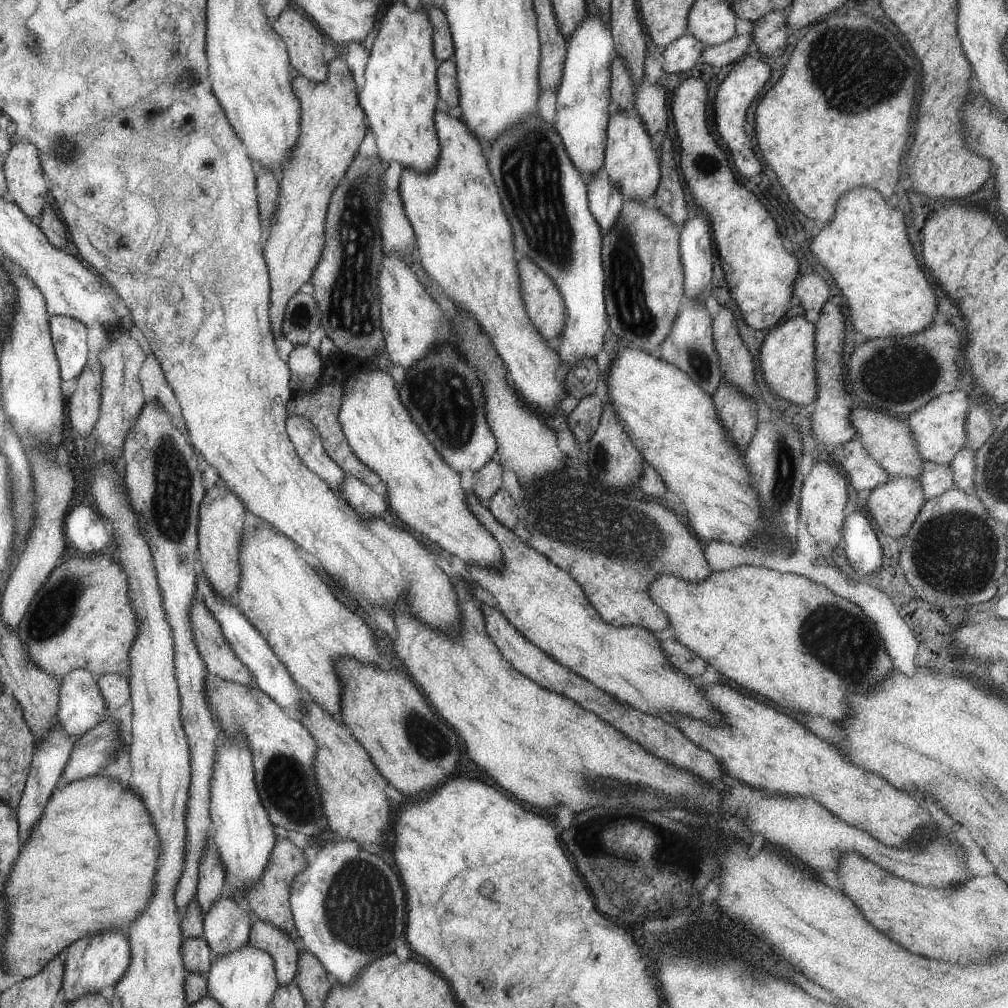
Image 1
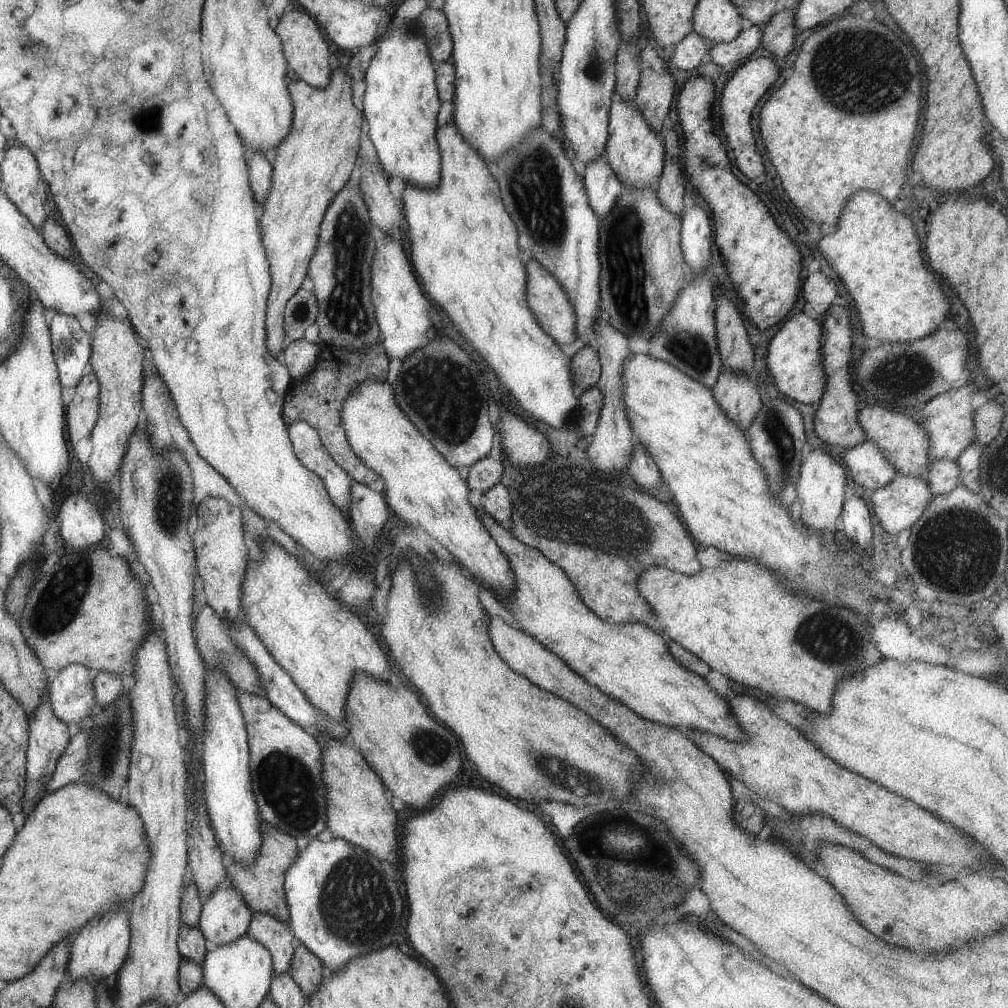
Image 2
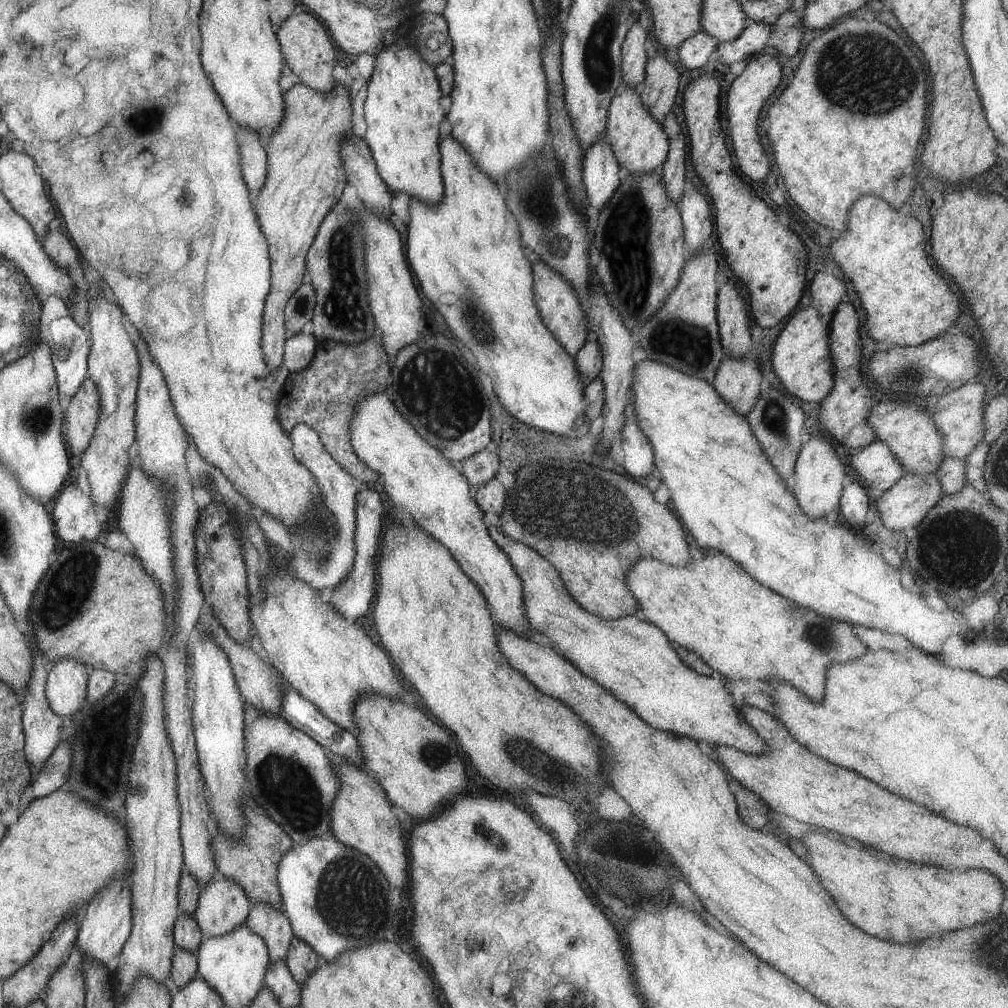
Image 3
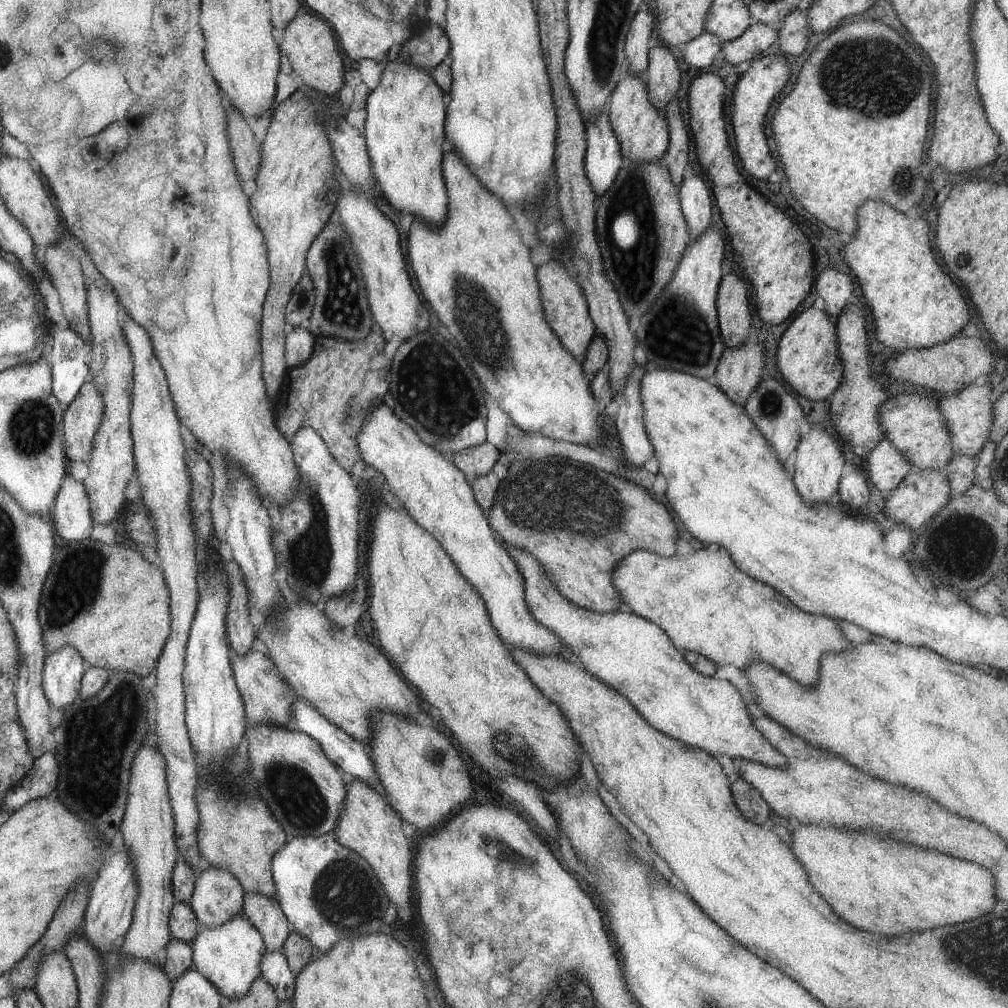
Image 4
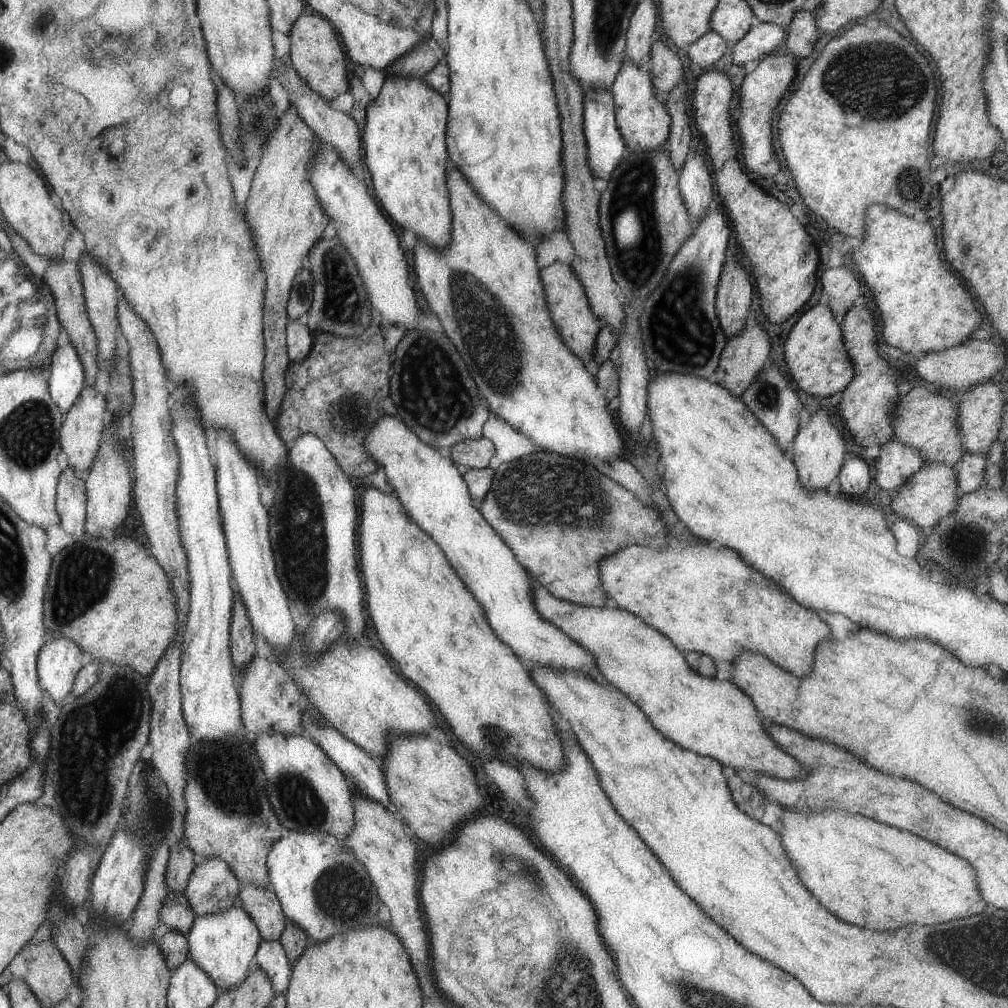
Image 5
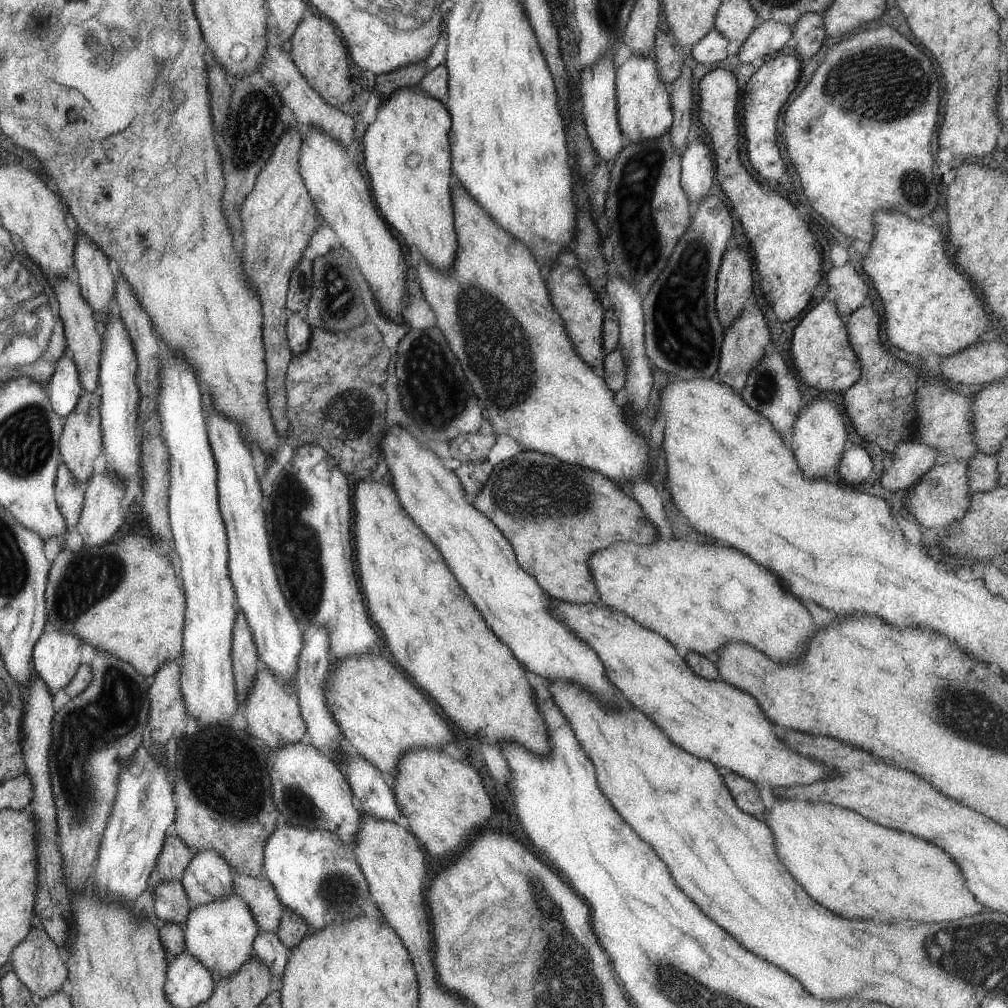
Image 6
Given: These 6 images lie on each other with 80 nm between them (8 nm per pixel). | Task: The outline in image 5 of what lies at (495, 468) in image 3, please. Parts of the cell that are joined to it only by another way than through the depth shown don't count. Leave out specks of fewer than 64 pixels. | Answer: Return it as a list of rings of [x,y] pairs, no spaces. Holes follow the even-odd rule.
[[[486,437],[466,439],[451,448],[450,458],[456,466],[462,464],[468,469],[485,469],[494,456],[495,448]]]

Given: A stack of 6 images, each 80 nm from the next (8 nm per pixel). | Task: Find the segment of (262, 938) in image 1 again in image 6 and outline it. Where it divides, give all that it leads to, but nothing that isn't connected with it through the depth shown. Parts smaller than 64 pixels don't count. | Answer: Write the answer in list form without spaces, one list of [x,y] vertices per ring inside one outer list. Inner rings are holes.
[[[234,871],[233,894],[248,905],[260,932],[277,932],[285,908],[266,877],[247,877]]]

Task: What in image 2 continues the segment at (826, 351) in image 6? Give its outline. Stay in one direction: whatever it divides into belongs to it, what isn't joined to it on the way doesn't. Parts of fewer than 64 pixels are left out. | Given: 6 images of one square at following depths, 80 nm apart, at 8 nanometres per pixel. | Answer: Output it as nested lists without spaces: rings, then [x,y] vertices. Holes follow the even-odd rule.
[[[804,312],[788,318],[768,344],[766,364],[778,390],[788,398],[802,404],[814,404],[825,390],[825,372],[821,355],[822,327]]]

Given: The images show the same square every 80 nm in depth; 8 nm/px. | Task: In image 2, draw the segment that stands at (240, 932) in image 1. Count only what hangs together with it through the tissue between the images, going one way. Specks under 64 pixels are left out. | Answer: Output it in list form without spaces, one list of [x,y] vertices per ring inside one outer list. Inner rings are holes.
[[[217,888],[204,901],[199,922],[208,950],[213,951],[248,934],[253,913],[236,888]]]

